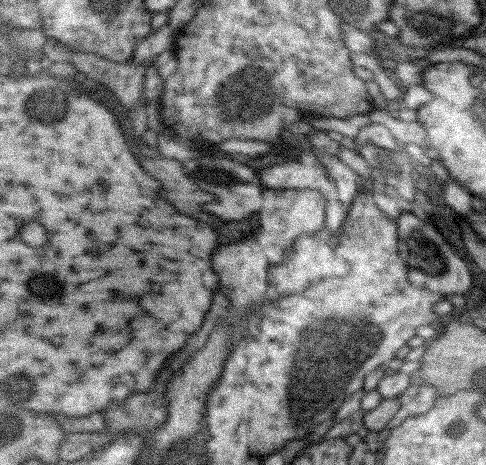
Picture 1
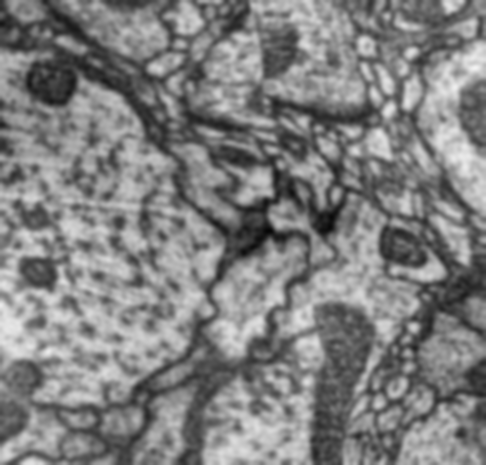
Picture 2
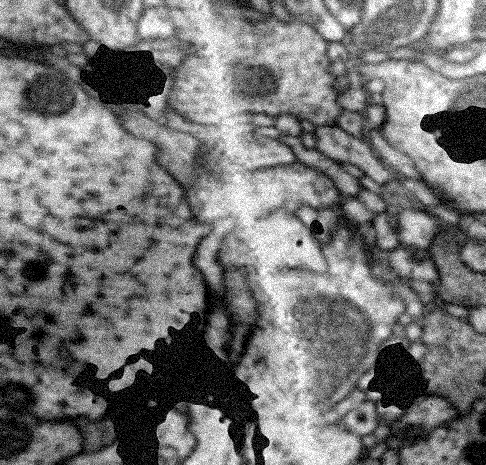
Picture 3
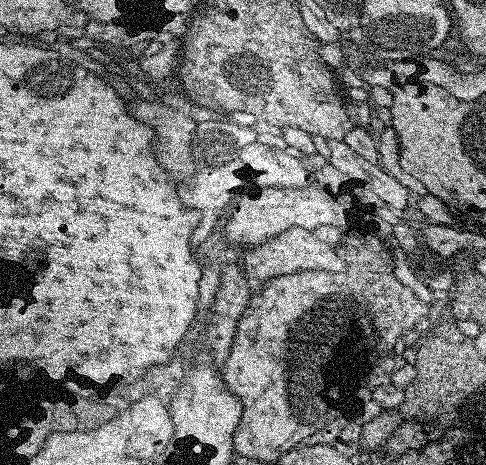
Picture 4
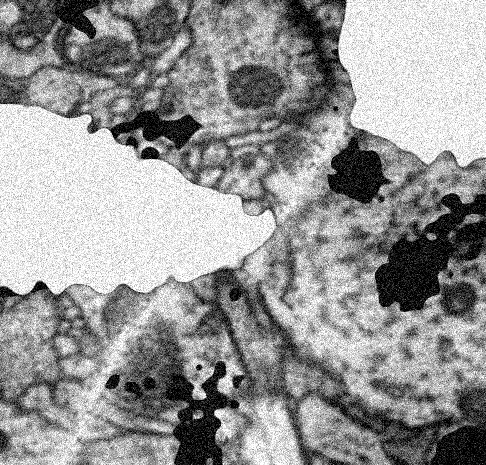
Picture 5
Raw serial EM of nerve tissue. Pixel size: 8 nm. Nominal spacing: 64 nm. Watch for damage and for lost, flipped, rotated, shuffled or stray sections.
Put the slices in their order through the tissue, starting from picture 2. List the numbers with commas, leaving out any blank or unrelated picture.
2, 1, 5, 4, 3

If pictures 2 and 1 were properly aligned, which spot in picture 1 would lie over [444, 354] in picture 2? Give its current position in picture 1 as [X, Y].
[451, 359]

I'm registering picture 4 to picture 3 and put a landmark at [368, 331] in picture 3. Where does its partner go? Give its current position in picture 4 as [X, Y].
[369, 338]

